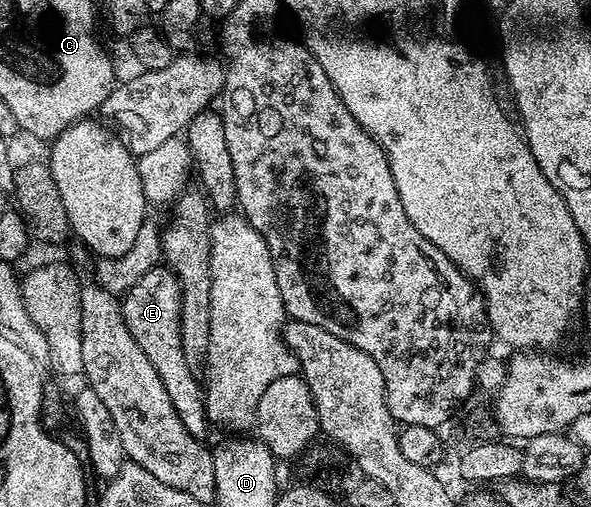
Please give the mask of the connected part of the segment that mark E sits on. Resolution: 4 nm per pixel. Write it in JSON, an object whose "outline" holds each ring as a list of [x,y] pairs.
{"outline":[[[165,265],[148,269],[136,285],[125,292],[122,299],[124,321],[136,337],[136,345],[144,349],[144,357],[152,361],[152,369],[160,373],[160,381],[164,381],[164,389],[168,389],[168,398],[176,405],[176,413],[180,413],[180,421],[184,421],[184,429],[188,433],[205,436],[208,420],[206,417],[206,401],[199,376],[188,369],[188,361],[184,361],[184,345],[180,337],[180,301],[182,290],[174,272]]]}

